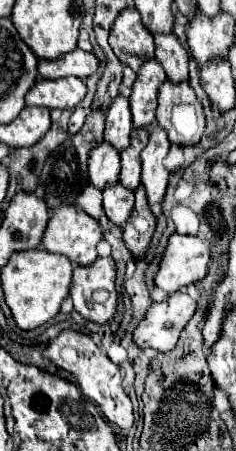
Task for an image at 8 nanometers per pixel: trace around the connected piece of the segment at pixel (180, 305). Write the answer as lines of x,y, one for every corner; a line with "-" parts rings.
172,293
162,303
154,303
140,325
132,331
132,341
140,349
154,349
154,351
172,351
180,331
190,321
196,311
196,301
188,293

